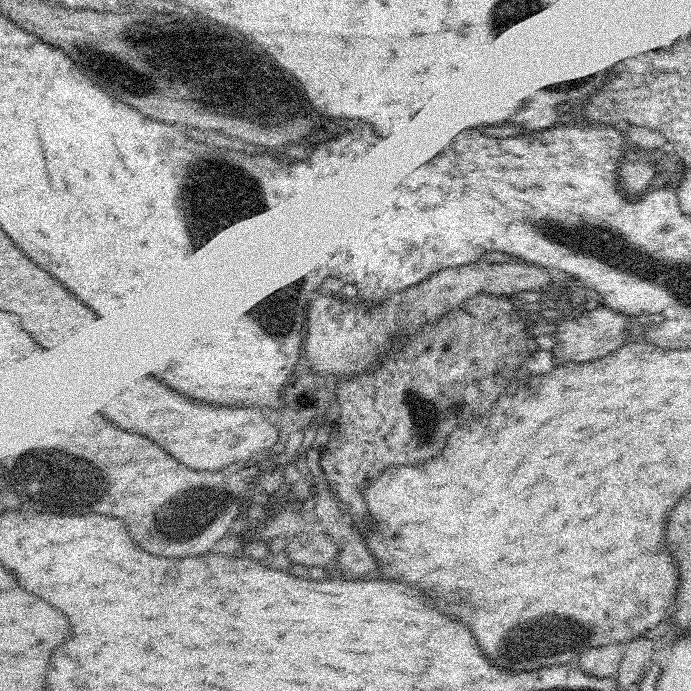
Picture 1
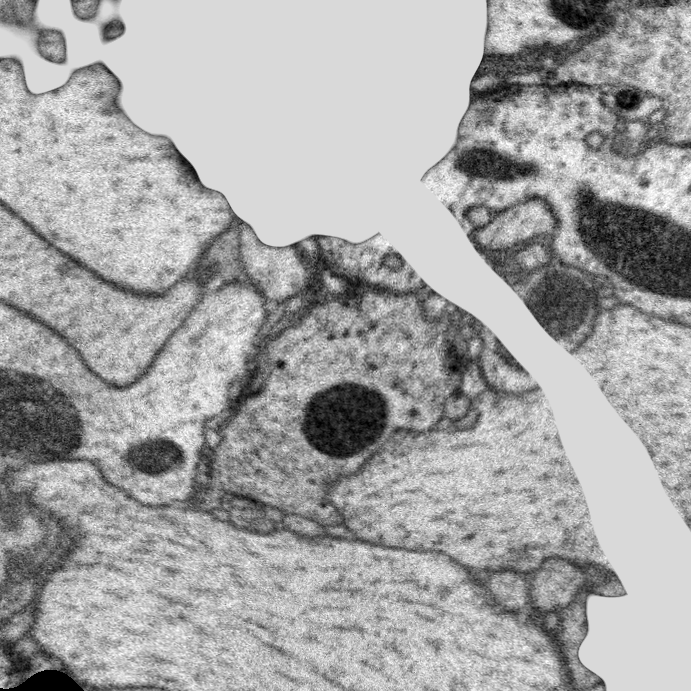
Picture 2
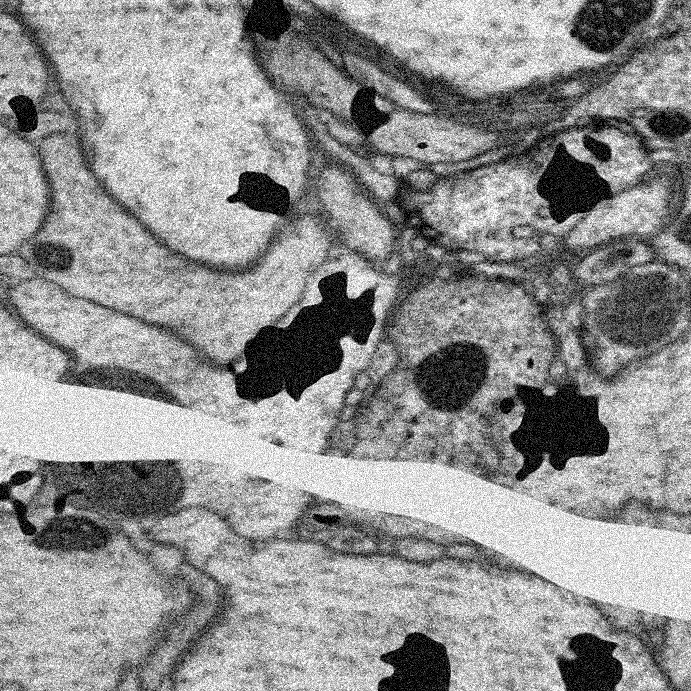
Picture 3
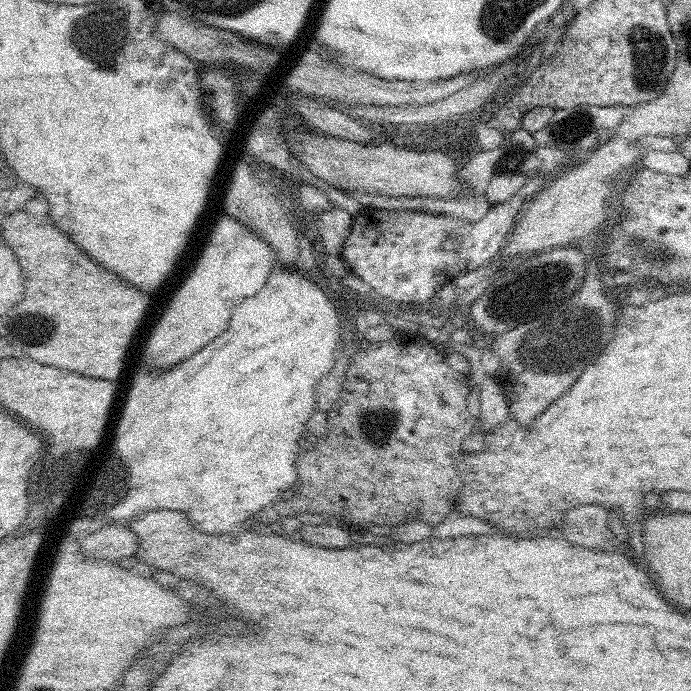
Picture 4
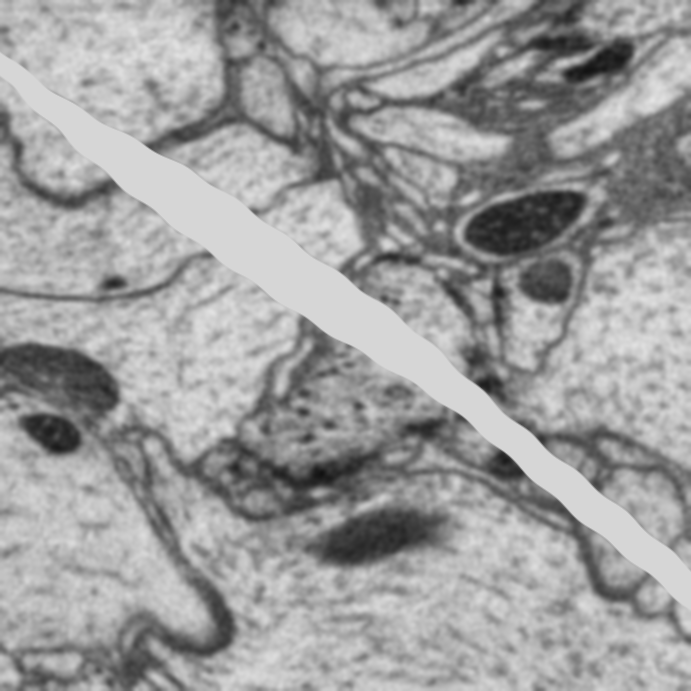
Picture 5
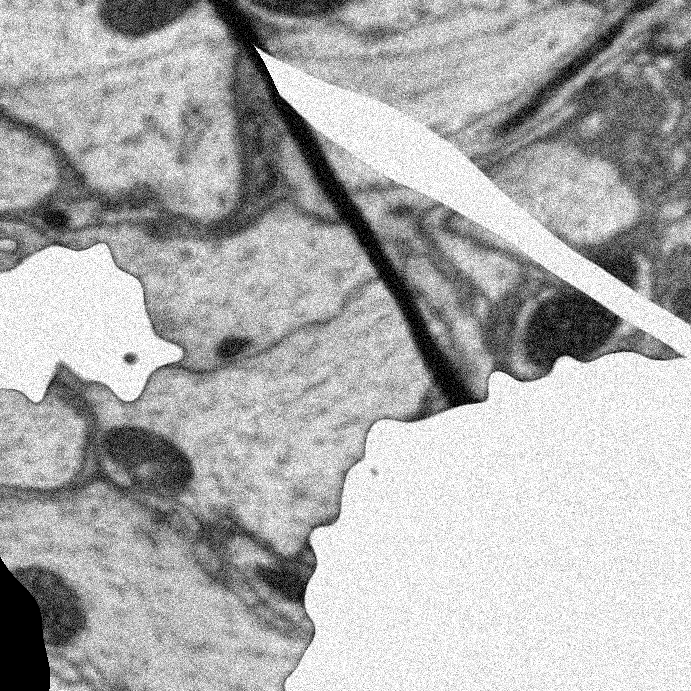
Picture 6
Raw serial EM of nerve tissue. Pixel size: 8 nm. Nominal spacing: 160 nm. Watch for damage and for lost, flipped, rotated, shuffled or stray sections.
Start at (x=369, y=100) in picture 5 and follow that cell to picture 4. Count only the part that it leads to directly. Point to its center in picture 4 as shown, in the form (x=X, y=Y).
(x=329, y=122)

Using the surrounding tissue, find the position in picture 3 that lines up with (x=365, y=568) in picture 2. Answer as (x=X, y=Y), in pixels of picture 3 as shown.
(x=463, y=600)

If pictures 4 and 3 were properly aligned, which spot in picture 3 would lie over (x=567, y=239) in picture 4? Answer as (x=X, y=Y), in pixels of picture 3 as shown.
(x=654, y=221)

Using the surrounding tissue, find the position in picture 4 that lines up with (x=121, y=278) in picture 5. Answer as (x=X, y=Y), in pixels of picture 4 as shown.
(x=171, y=323)

